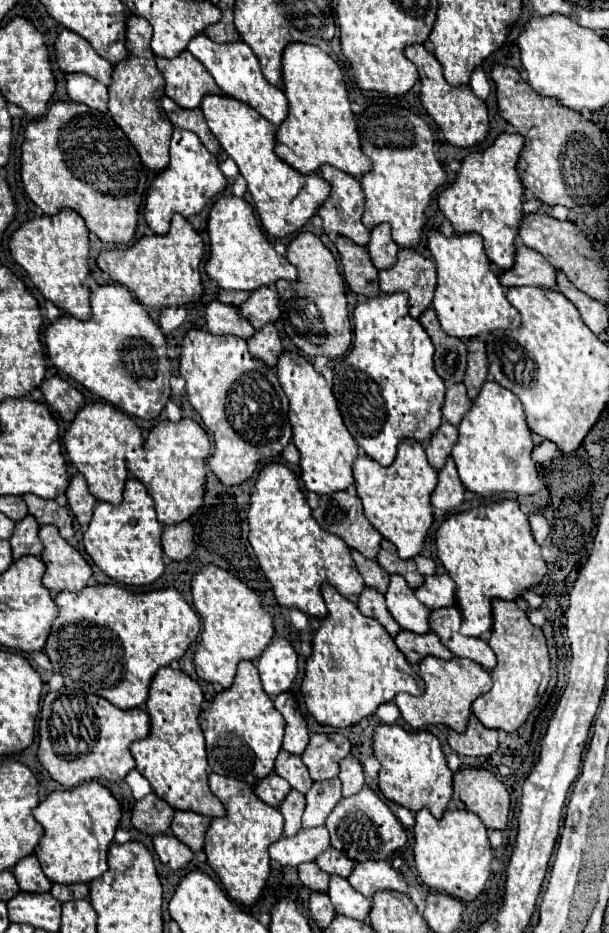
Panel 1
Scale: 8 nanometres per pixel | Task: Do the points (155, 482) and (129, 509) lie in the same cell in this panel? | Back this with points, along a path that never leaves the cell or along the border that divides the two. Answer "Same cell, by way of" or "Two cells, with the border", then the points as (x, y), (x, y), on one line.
Two cells, with the border (130, 478), (138, 479), (141, 483), (143, 483), (145, 487), (147, 487), (148, 494), (152, 497), (152, 502), (154, 502), (157, 519), (164, 526)

